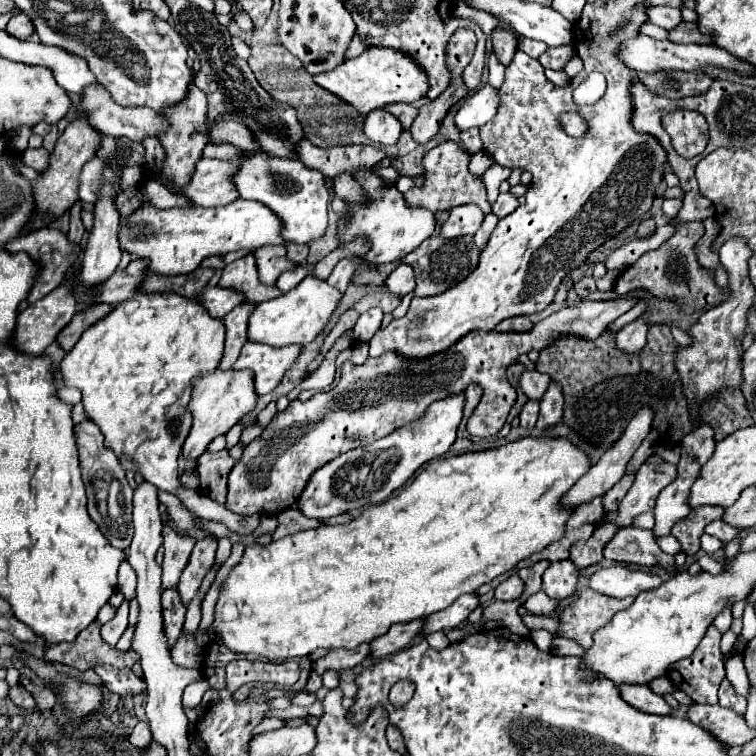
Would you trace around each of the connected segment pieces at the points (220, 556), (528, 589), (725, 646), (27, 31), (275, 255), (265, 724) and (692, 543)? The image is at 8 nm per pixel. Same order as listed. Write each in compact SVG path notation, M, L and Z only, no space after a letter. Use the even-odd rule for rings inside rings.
M227 537L218 540L218 548L215 557L216 566L222 566L223 563L229 558L231 554L232 543Z
M539 561L539 563L531 565L531 567L525 567L525 569L517 571L517 575L525 581L525 597L521 597L519 603L525 603L525 599L529 595L533 595L533 593L537 593L541 589L541 575L543 575L543 571L547 567L549 567L547 561Z
M731 629L722 634L720 649L725 660L733 655L732 653L734 653L734 643L736 639L737 636L731 631Z
M25 13L11 17L5 31L17 39L27 39L33 33L33 23L29 21L29 17L25 17Z
M267 245L261 249L255 249L255 259L257 259L257 269L259 269L259 279L263 285L273 287L279 279L281 273L295 269L297 265L285 257L285 247L283 245Z
M263 719L263 721L253 729L253 733L257 735L257 733L273 731L273 729L279 729L279 727L283 727L283 725L285 725L285 721L281 721L281 719Z
M701 505L693 509L683 521L679 521L671 535L681 543L681 549L687 555L695 555L699 551L699 537L703 535L703 527L715 519L721 519L725 507L719 505Z

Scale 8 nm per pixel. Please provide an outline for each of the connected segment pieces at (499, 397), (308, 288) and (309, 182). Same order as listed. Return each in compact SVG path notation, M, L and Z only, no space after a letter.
M615 297L607 301L583 301L577 307L565 307L551 317L539 321L531 331L527 333L499 333L499 331L473 331L461 337L455 345L451 345L447 351L435 353L425 359L407 359L399 353L383 353L381 357L369 357L363 365L353 365L345 363L341 369L339 383L333 385L329 391L319 391L307 401L291 401L285 411L279 411L273 421L263 429L263 433L245 447L243 457L235 463L235 467L229 473L229 493L225 507L239 515L255 515L255 513L265 513L267 503L269 503L269 515L277 515L283 509L289 509L299 495L303 493L309 477L315 473L315 469L323 467L337 455L355 449L355 447L365 447L373 443L375 439L385 437L397 427L403 427L415 419L419 419L425 409L439 399L445 399L455 393L463 393L467 385L477 383L483 389L483 397L477 405L477 409L471 415L471 435L473 437L493 437L499 433L503 427L509 409L513 407L517 393L515 389L507 383L505 369L507 365L515 363L521 353L529 353L531 349L541 351L545 345L549 345L557 335L581 335L585 339L595 339L599 337L609 323L613 323L617 317L627 313L637 305L637 297Z
M307 275L289 293L257 305L257 309L249 317L249 341L267 343L273 347L283 347L293 343L301 343L301 345L311 343L325 329L325 325L329 323L329 319L333 317L341 301L343 301L343 293L339 293L327 281L315 275Z
M251 155L239 163L239 173L235 179L237 191L243 199L261 201L273 209L283 221L283 239L293 243L313 243L325 235L327 229L327 189L325 177L317 171L307 169L297 159L279 159L279 157L261 157Z

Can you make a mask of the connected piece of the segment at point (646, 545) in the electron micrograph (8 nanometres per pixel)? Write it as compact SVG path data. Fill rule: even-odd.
M625 527L605 547L605 559L617 563L637 563L637 565L657 565L663 551L659 549L651 531Z

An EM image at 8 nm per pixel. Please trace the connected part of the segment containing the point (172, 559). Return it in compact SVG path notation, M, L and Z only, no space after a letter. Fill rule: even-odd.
M171 525L163 527L163 559L161 559L161 567L163 567L163 577L161 577L161 591L171 589L177 585L181 571L185 569L191 549L195 545L195 541L191 537L183 537L179 535Z

